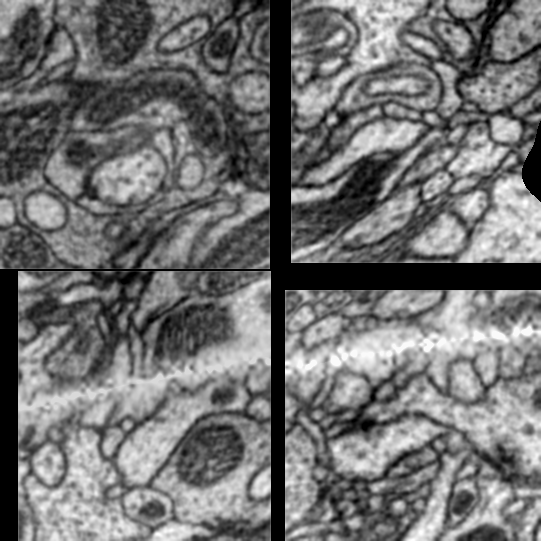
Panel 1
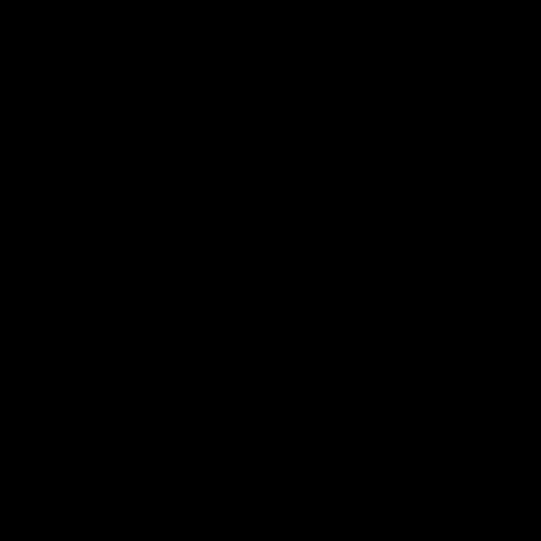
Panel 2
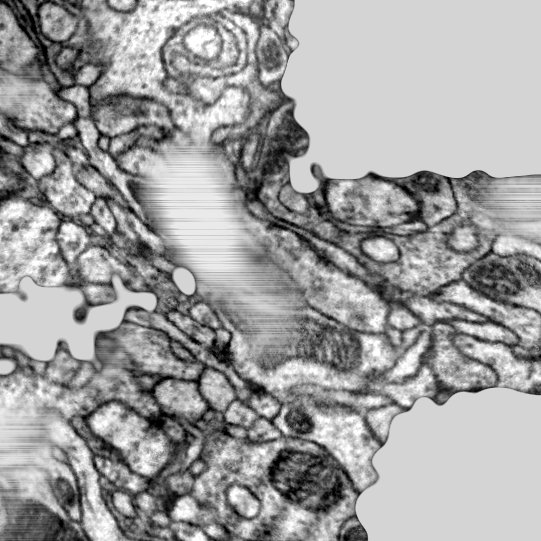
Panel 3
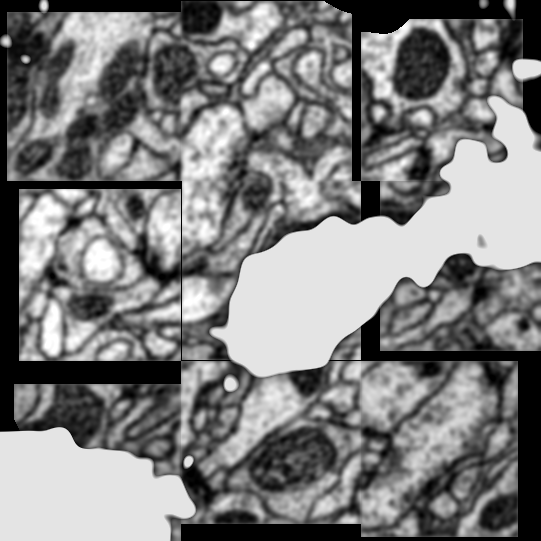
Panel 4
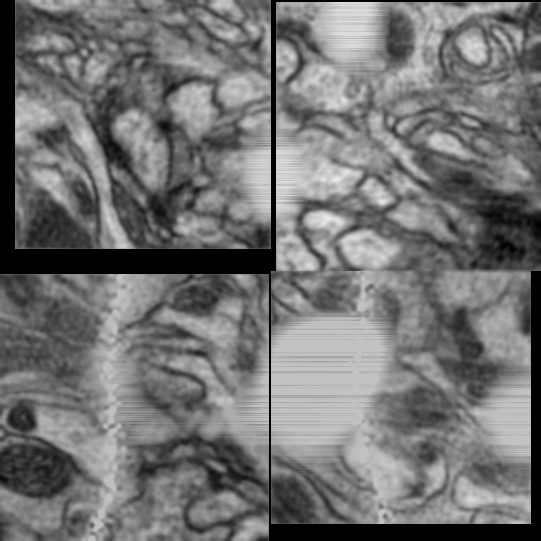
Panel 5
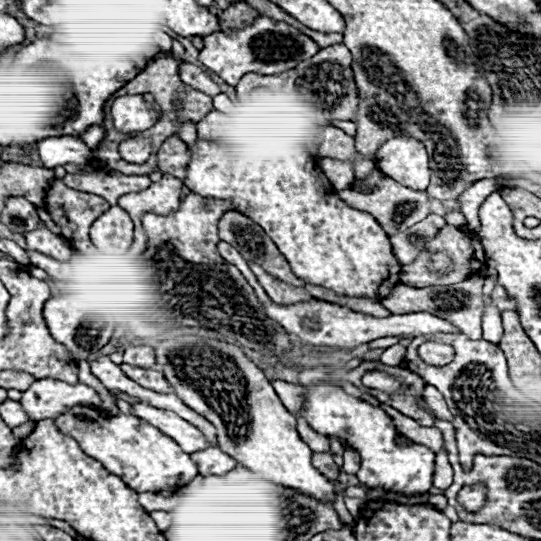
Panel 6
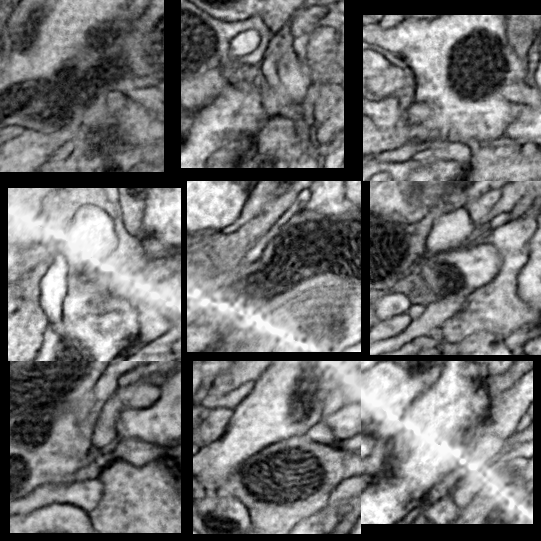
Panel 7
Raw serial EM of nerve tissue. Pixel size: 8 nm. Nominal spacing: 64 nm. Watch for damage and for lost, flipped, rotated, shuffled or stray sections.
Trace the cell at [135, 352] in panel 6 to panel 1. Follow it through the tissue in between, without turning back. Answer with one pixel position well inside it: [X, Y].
[306, 316]

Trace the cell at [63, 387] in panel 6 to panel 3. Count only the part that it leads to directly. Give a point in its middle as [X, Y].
[63, 364]

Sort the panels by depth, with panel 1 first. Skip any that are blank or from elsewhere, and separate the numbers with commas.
1, 3, 5, 7, 4, 6

